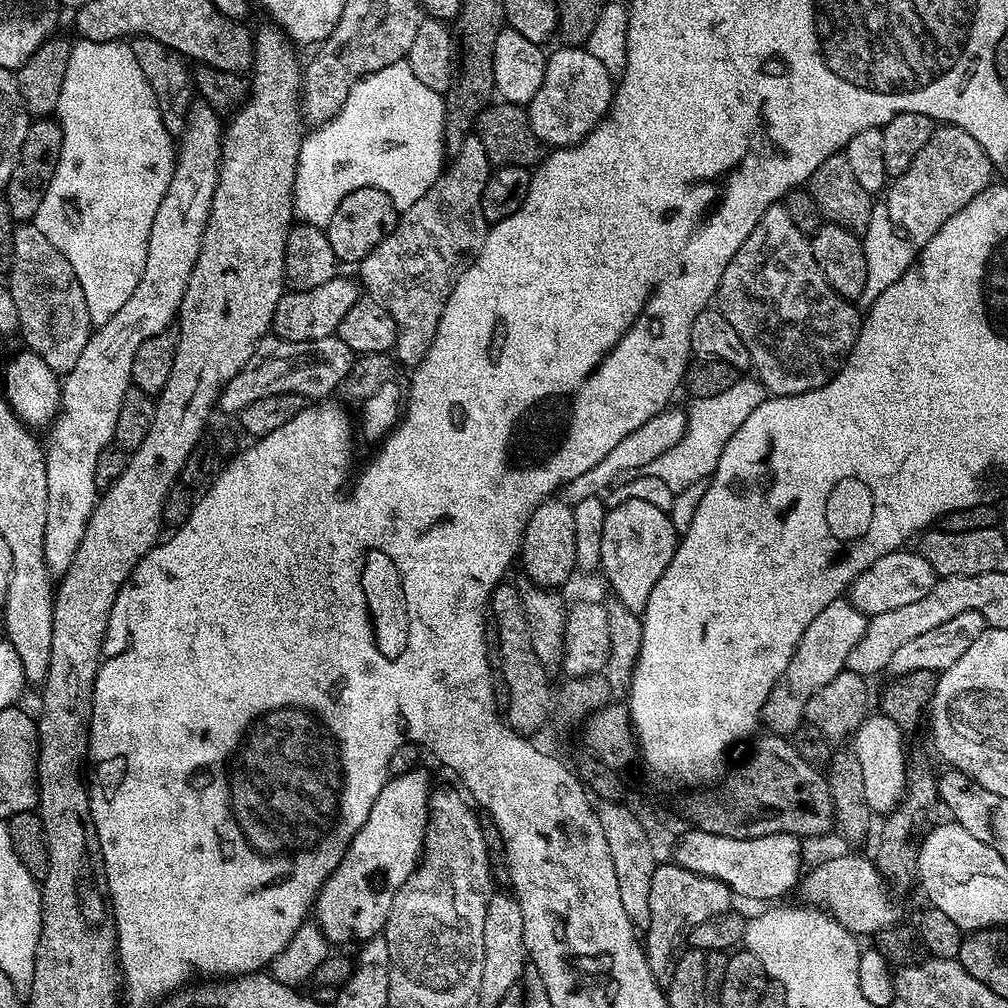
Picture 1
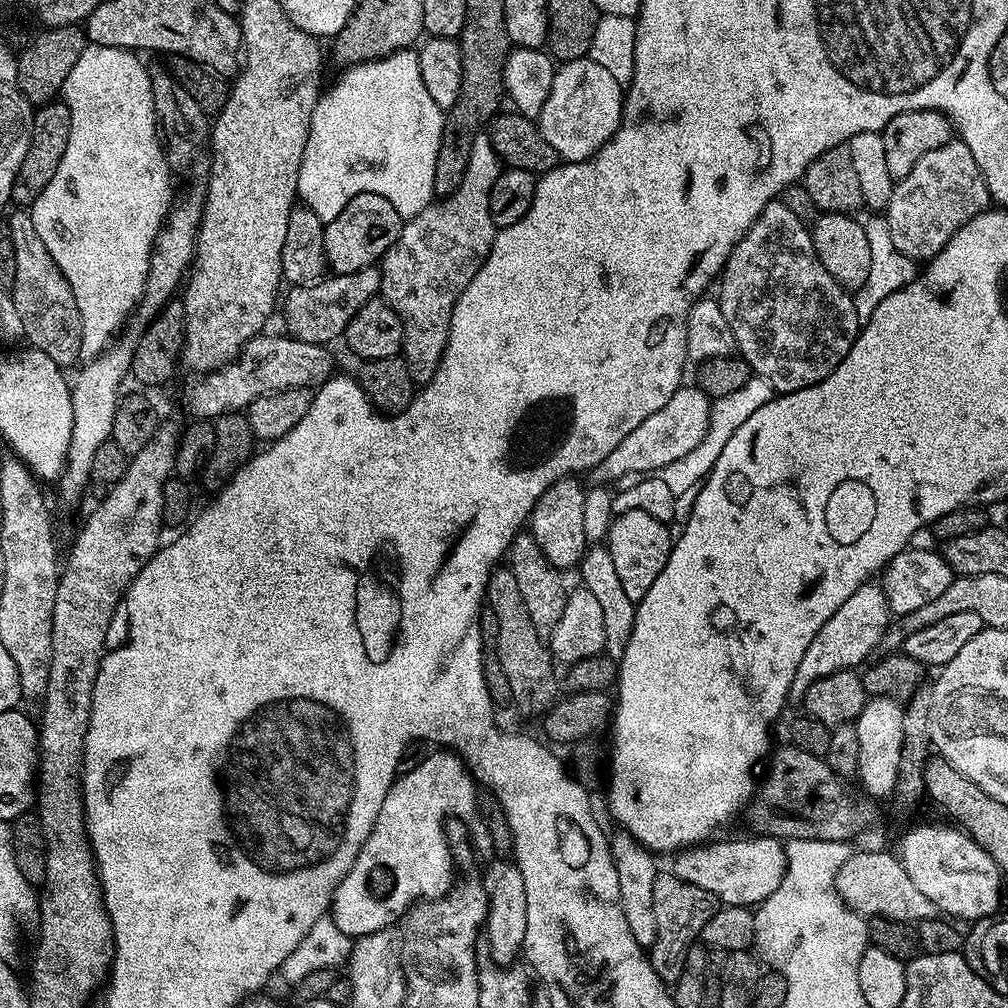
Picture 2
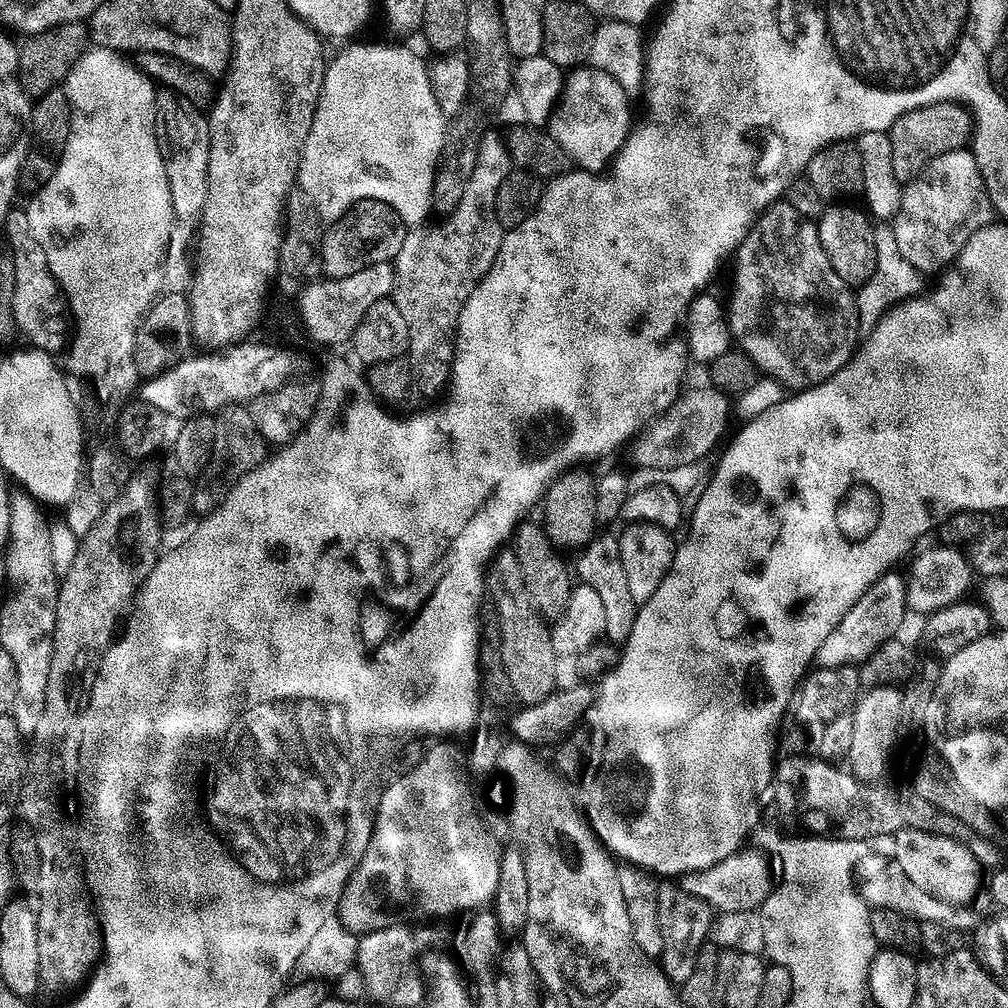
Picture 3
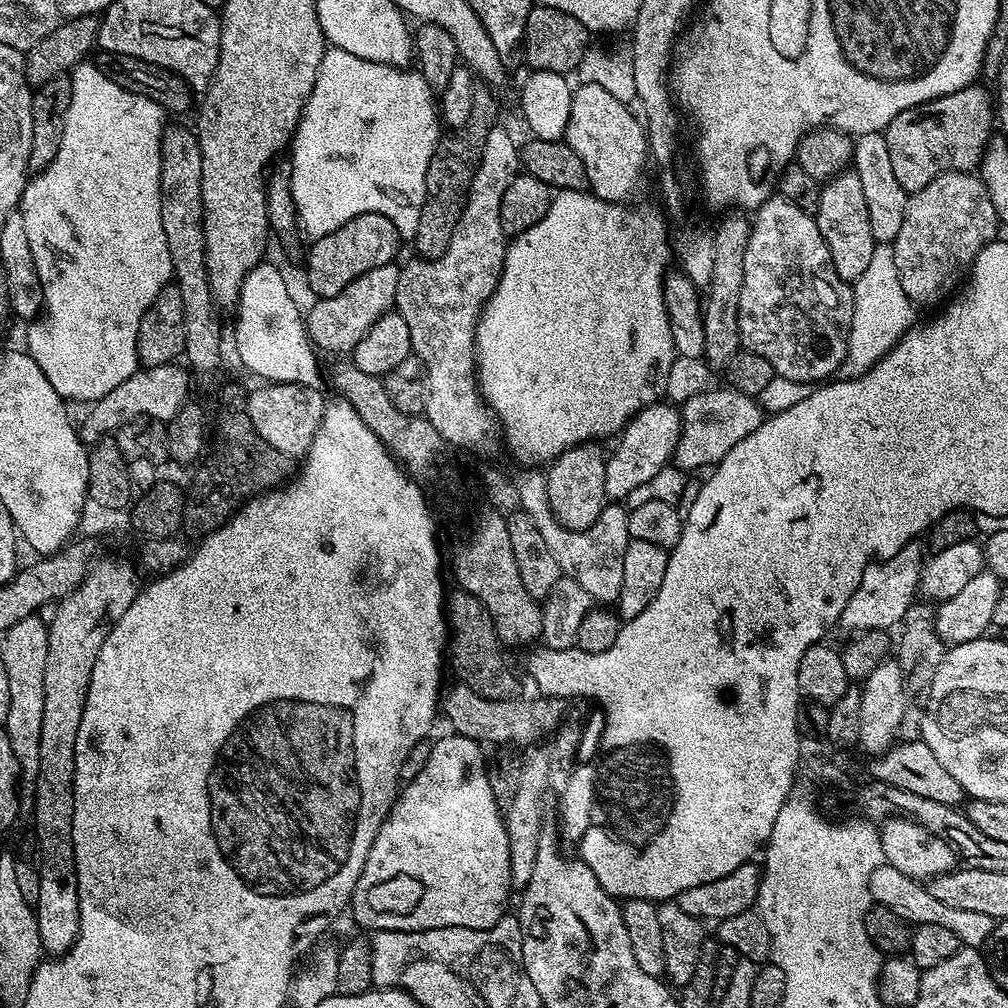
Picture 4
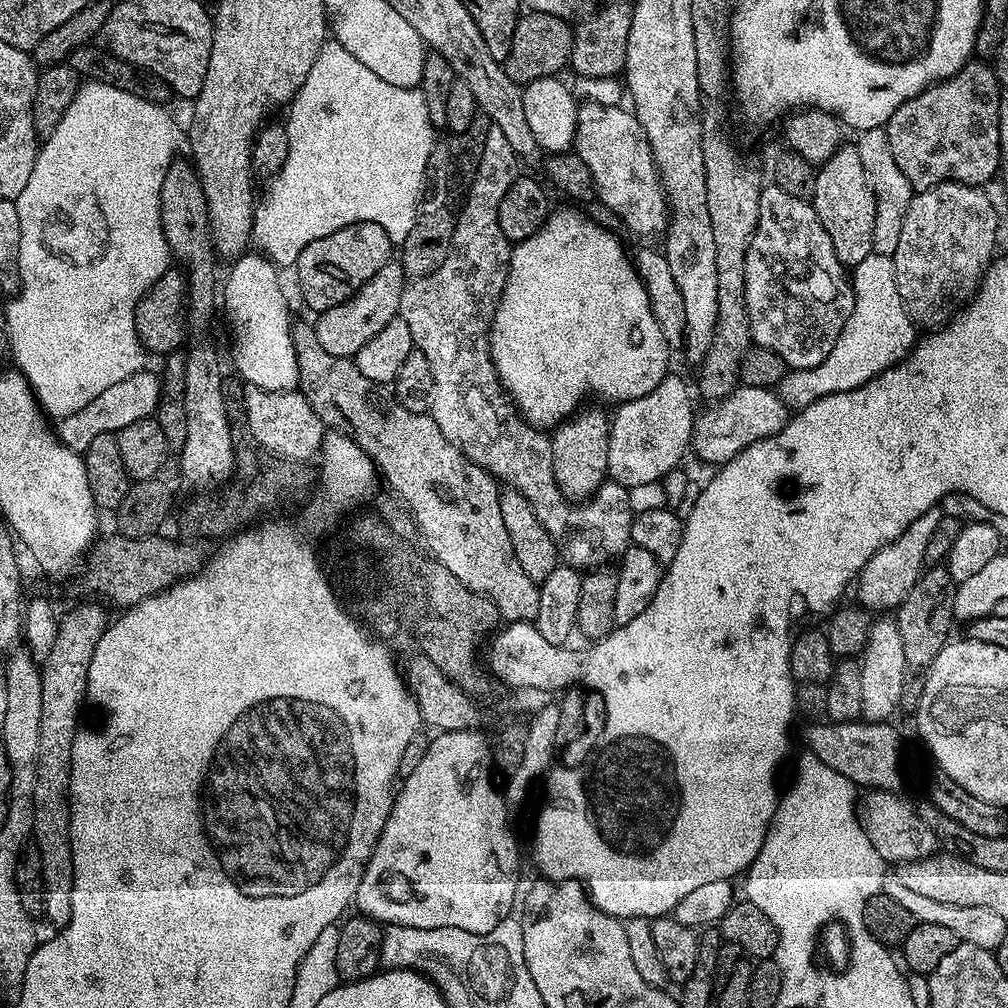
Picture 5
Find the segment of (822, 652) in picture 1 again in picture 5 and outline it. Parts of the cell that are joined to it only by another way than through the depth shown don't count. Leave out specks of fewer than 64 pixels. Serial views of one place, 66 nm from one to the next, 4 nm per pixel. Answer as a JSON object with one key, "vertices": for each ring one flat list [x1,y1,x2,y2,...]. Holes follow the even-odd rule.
{"vertices":[[936,510,922,514,922,518,912,522,894,542,887,544,882,550,878,550,878,554,874,554,866,562,866,566,859,574,860,589,856,592,857,598,860,599,858,604,861,609,867,610,869,613,871,613,870,611,876,612,872,614,884,614,887,613,884,612,887,608,895,610,900,607,906,594,910,594,910,590,925,571,926,546,930,546,930,538,934,538,934,530,941,518,941,513]]}

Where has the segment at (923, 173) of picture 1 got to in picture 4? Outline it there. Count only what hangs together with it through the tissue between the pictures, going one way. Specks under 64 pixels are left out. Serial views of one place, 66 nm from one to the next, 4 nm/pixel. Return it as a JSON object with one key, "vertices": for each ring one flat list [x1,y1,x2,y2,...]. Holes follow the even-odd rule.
{"vertices":[[943,172,917,192,911,193,908,197,906,214,902,218,902,228,898,230,891,246,894,266,898,266,898,278,902,282,902,290,906,290,913,305,936,303,939,305,947,301,965,279,978,250,982,250,991,240,997,239,996,228,998,229,998,221,994,202,990,202,990,194,979,175,972,172]]}

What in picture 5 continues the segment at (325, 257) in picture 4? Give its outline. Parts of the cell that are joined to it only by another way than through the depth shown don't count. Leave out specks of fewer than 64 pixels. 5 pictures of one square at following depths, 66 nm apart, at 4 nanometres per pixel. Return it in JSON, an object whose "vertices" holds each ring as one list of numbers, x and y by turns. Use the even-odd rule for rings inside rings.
{"vertices":[[358,222,342,230,334,230,326,238,310,242,297,258,294,271,300,279,300,292,304,300,319,314,346,302,366,281,374,278,382,266,393,259,394,245,389,229,374,222]]}

